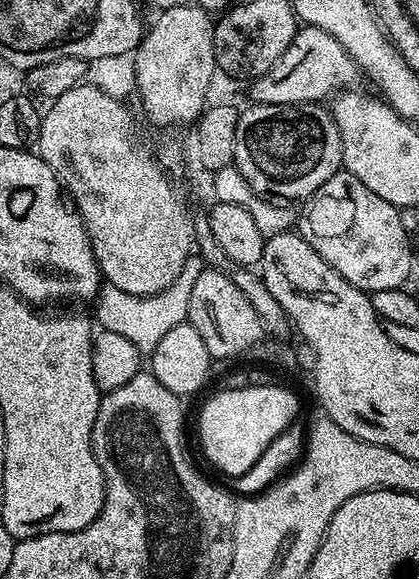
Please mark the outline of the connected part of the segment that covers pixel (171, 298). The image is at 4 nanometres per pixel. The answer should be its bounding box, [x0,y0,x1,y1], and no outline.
[95,258,203,353]

